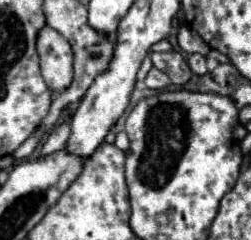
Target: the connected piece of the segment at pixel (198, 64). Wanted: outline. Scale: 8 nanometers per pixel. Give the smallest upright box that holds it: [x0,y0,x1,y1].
[189,53,207,75]

